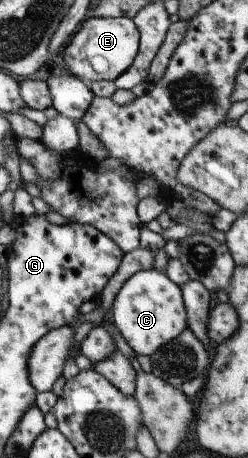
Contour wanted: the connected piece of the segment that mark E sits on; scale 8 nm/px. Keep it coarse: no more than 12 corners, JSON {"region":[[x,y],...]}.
{"region":[[89,17],[64,47],[66,72],[89,86],[131,66],[131,19]]}

